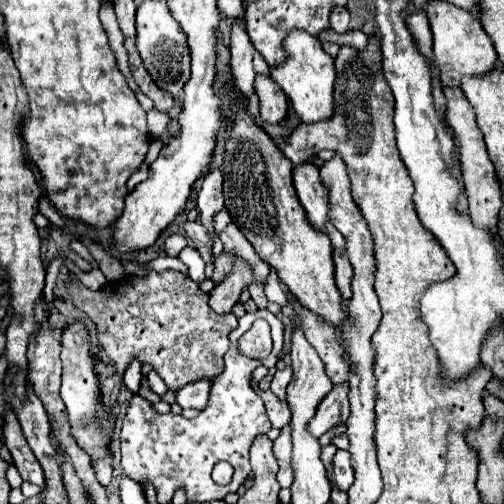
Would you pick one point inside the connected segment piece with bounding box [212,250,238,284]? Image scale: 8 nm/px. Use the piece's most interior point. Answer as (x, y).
(223, 267)

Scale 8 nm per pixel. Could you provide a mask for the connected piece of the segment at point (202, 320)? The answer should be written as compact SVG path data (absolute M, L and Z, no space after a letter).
M150 270L144 278L122 278L120 282L108 282L100 290L90 290L70 278L64 278L64 284L72 304L96 326L96 344L100 350L96 374L100 378L102 402L110 410L114 410L118 402L122 374L132 358L150 364L170 390L180 390L202 378L214 378L224 370L224 354L230 348L228 334L238 326L238 320L234 314L220 316L212 312L208 294L204 294L188 276L176 270Z

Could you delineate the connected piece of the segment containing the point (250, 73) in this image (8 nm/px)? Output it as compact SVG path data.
M234 22L230 32L230 68L236 82L236 88L246 96L246 104L258 104L258 96L254 92L254 76L270 74L268 64L260 58L258 50L252 46L244 22Z

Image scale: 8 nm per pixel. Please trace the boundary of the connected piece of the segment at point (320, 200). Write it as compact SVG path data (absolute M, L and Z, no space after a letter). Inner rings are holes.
M306 160L292 170L294 188L298 198L308 214L308 220L314 228L324 230L324 222L328 220L328 190L320 180L318 168Z

